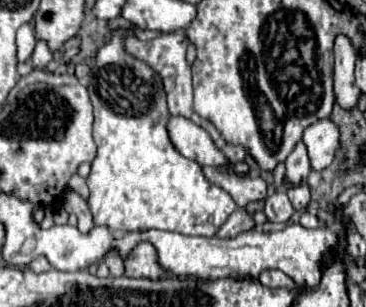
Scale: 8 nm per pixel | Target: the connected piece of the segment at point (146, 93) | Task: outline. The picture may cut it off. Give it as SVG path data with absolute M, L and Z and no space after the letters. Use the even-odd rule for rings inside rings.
M113 33L113 39L107 45L103 45L97 53L97 67L93 71L93 79L87 89L95 109L93 137L97 143L97 157L91 165L83 163L79 167L79 175L87 179L87 185L91 191L89 207L91 207L95 225L107 225L113 231L163 229L163 231L175 231L181 235L213 237L219 231L219 227L229 219L229 215L237 209L237 205L245 207L251 201L263 201L267 197L267 181L263 177L239 177L237 173L221 171L217 167L201 169L197 161L183 157L173 147L165 129L169 111L167 111L161 79L145 63L139 63L139 59L129 57L123 51L123 41L115 41L115 33ZM207 179L219 185L221 189L211 189L211 183Z

